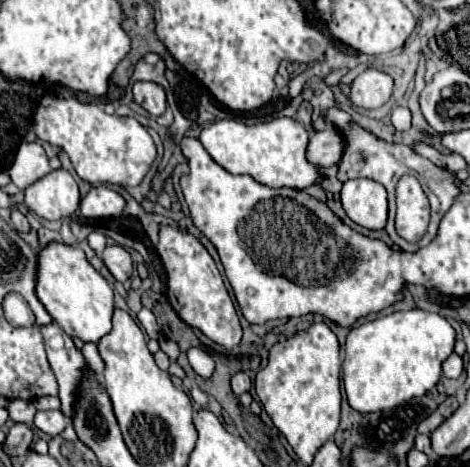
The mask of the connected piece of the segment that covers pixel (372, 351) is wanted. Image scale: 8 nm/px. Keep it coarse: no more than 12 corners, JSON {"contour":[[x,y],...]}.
{"contour":[[422,309],[354,327],[350,407],[426,395],[454,353],[454,327]]}

